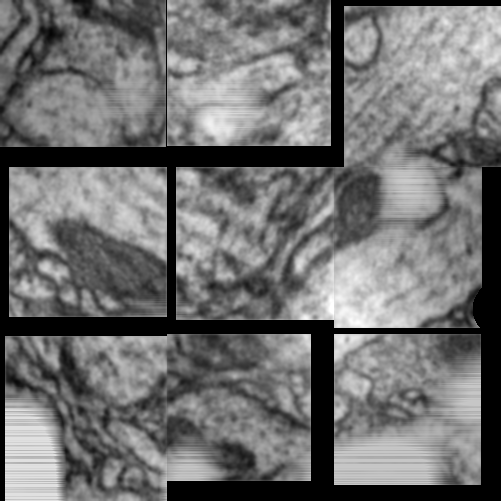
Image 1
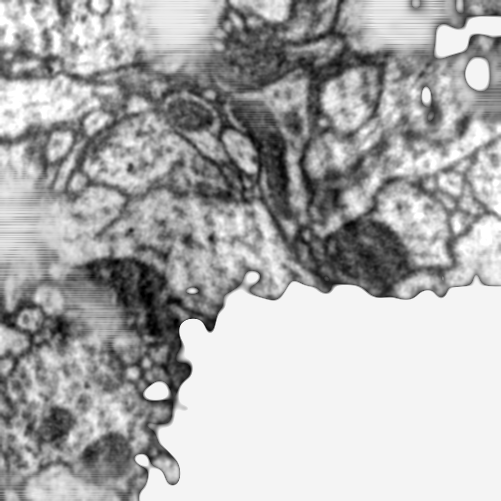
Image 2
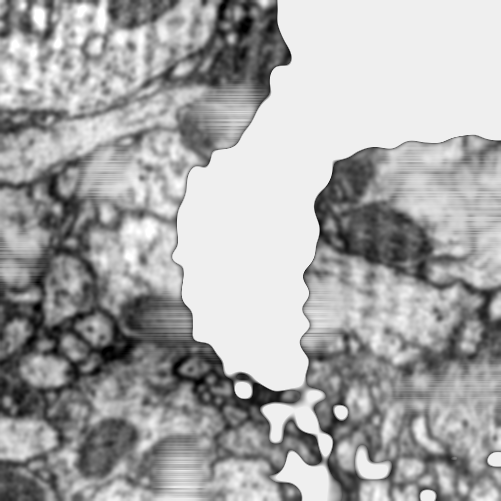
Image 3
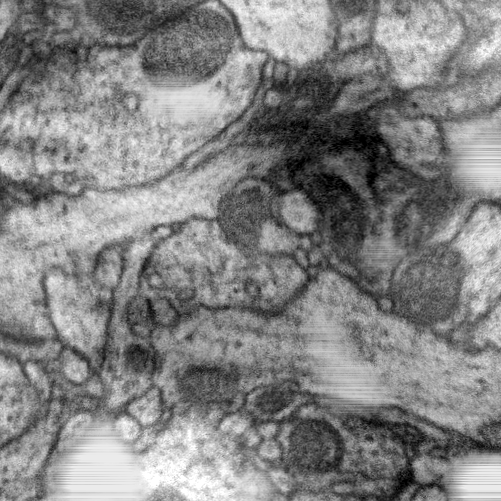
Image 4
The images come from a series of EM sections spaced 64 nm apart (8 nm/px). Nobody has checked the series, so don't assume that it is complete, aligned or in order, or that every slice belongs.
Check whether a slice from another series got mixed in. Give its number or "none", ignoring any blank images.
none

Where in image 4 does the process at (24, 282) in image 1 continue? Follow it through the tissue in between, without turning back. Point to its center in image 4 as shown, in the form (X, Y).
(124, 426)

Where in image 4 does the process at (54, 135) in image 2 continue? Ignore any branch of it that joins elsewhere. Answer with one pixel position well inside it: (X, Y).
(107, 275)

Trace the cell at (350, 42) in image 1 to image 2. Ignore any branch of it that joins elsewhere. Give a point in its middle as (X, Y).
(351, 93)

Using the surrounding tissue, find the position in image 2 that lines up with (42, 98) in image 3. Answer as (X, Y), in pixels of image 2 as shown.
(48, 45)

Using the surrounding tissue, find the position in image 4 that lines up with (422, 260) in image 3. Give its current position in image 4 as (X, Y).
(449, 321)

